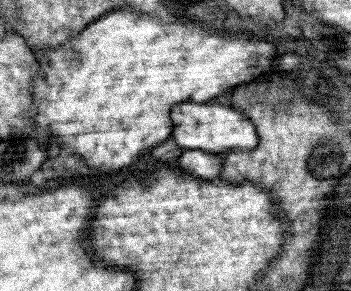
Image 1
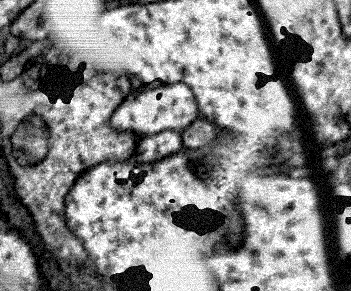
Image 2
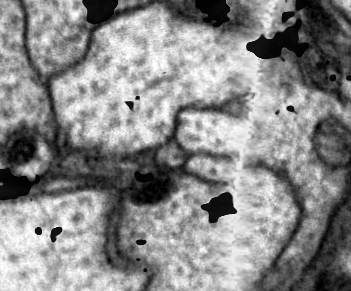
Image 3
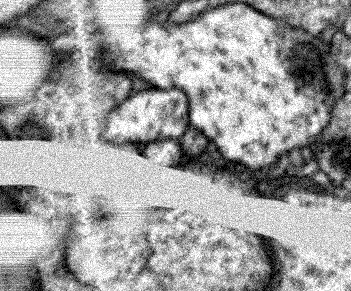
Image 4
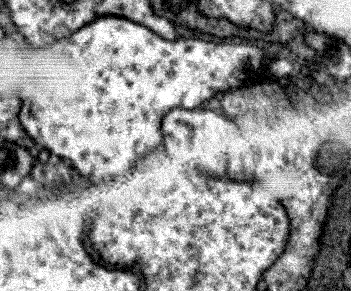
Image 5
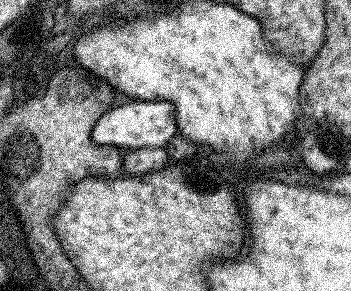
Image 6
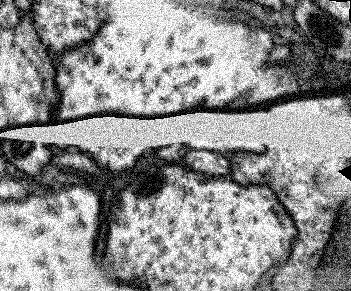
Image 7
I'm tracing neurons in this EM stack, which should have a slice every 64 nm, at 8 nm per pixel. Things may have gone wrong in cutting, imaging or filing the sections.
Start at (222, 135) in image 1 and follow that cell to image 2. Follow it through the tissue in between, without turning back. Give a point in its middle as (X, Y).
(173, 107)

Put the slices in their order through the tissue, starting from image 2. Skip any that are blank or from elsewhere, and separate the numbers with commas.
2, 3, 6, 7, 1, 5, 4

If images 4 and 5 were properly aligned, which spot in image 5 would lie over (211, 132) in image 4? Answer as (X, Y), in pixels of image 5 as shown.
(139, 150)

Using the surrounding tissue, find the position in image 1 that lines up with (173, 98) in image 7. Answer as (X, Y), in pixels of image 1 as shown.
(161, 93)

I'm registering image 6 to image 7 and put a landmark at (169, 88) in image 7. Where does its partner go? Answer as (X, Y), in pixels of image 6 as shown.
(193, 84)

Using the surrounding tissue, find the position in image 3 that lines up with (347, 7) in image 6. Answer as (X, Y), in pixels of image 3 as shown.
(2, 16)

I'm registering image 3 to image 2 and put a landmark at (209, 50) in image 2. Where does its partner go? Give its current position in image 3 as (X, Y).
(159, 70)

